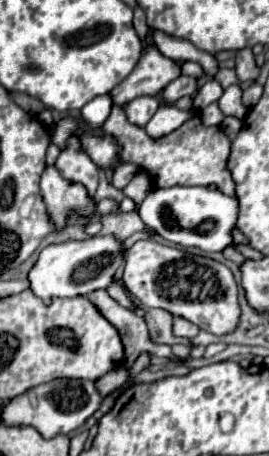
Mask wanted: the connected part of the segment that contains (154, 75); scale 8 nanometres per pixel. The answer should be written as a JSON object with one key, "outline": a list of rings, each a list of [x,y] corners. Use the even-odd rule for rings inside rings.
{"outline":[[[146,45],[134,71],[120,85],[116,85],[110,95],[116,105],[124,107],[142,95],[156,97],[176,77],[180,77],[180,65],[164,57],[156,45]]]}

